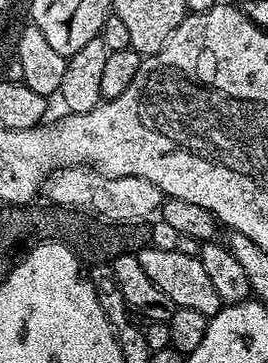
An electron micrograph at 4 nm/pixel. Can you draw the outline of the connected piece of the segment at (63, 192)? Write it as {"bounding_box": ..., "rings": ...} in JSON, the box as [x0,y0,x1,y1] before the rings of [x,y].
{"bounding_box":[45,166,165,224],"rings":[[[64,166],[51,172],[45,183],[46,201],[56,206],[64,206],[70,210],[83,210],[116,224],[139,224],[151,213],[162,207],[165,196],[157,188],[157,184],[149,184],[149,180],[141,180],[133,176],[111,178],[89,166]]]}

